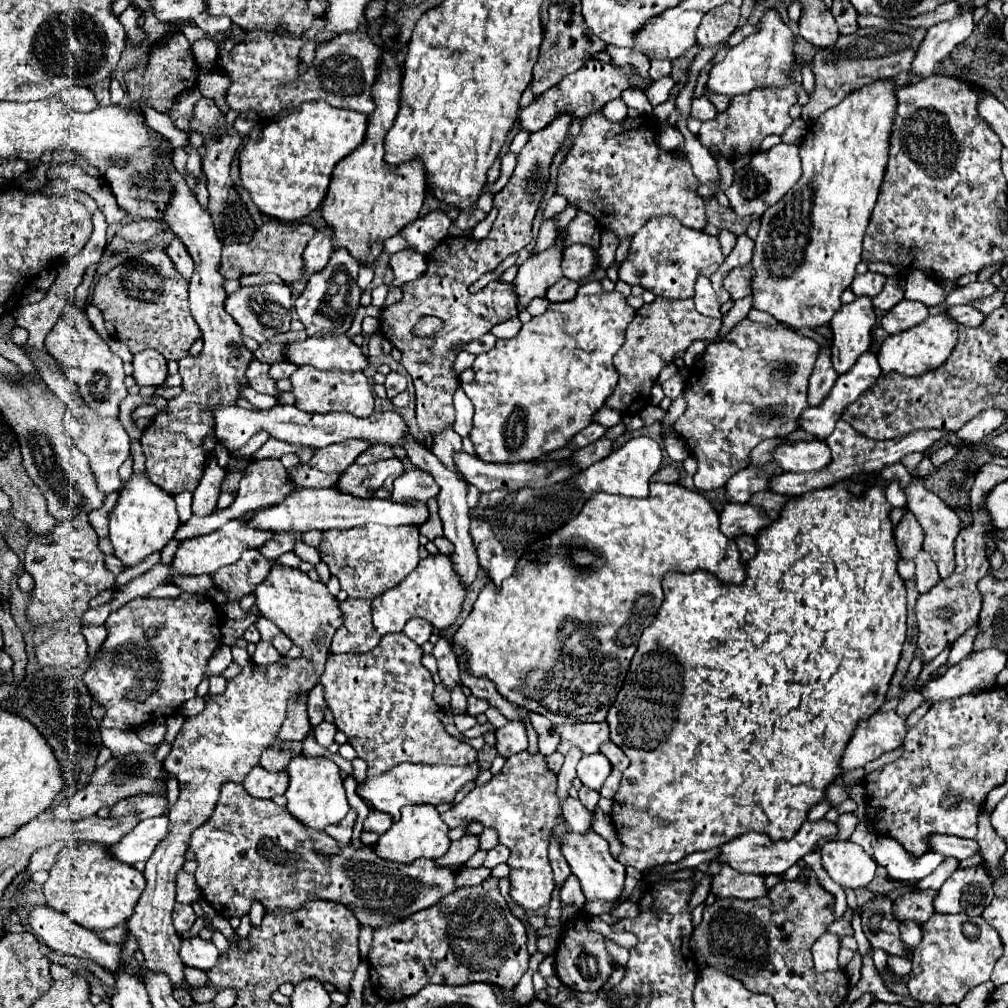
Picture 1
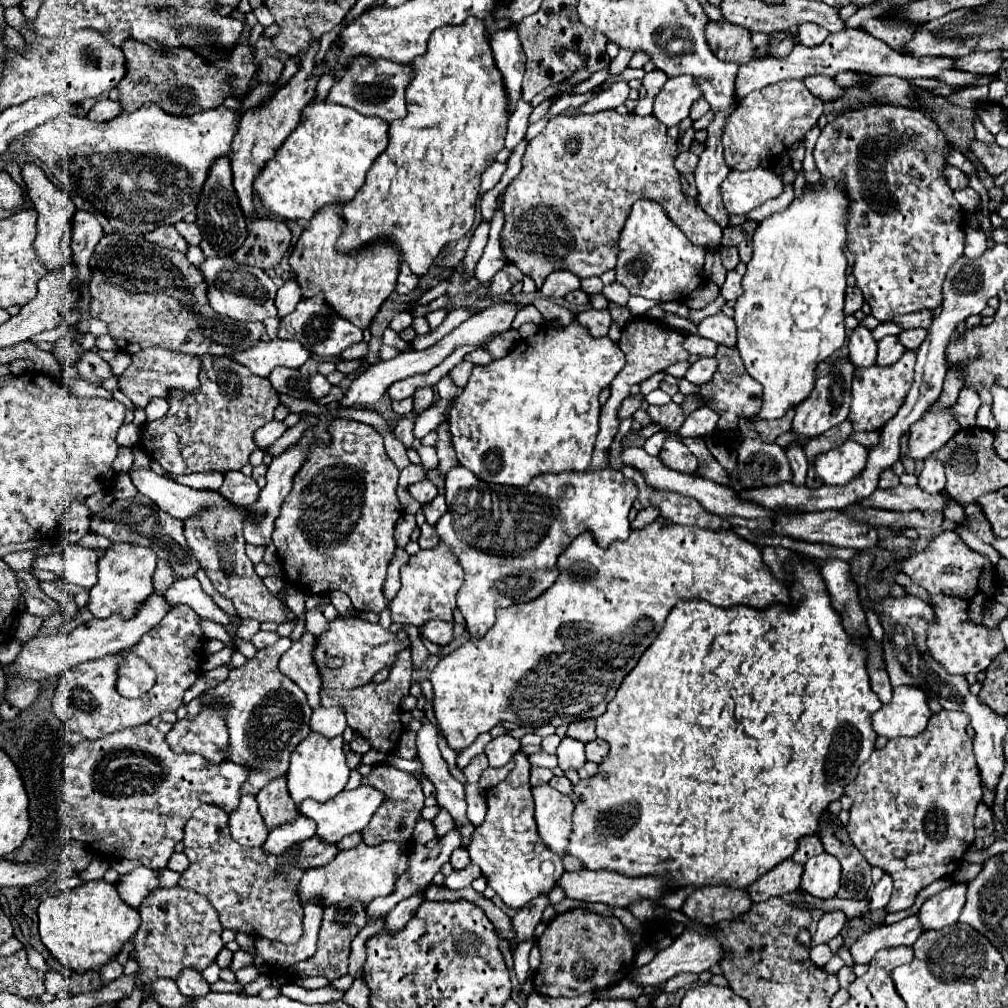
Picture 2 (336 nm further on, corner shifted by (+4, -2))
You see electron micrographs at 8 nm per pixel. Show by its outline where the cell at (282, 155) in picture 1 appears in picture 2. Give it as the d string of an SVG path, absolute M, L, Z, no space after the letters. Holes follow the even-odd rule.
M329 101L309 103L303 109L295 131L277 149L275 157L255 179L263 207L283 219L313 219L325 205L345 205L363 187L373 161L389 143L389 125L383 119L367 117L355 109Z

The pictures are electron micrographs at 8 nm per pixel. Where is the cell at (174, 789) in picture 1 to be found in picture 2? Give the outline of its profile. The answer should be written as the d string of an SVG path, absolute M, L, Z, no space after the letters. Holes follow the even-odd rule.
M183 887L157 889L141 903L141 907L137 907L137 911L141 915L141 925L133 937L131 957L139 965L141 983L151 983L161 977L177 979L187 967L203 971L223 949L219 915L213 905L195 891Z

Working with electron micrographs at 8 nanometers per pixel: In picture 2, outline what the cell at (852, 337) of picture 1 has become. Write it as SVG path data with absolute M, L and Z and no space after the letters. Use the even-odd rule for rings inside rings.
M835 359L833 365L835 367L829 375L825 375L823 379L817 379L815 389L809 395L809 399L805 399L803 403L799 403L795 407L791 433L797 437L797 441L793 441L793 443L799 443L801 437L813 439L817 435L823 435L827 429L831 429L831 427L835 427L835 425L839 425L841 421L847 419L849 403L851 403L851 379L853 379L855 365L849 359Z

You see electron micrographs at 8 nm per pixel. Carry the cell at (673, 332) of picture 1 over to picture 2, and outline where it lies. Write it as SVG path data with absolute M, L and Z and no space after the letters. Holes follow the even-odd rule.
M635 317L635 319L631 319L623 327L619 345L621 345L621 351L627 357L627 363L617 373L617 379L613 379L613 383L611 383L611 397L607 399L607 403L601 409L599 432L597 443L595 443L595 451L593 451L591 469L605 469L605 451L609 451L609 443L613 443L613 439L615 439L615 435L619 429L620 421L617 417L617 412L619 411L619 407L621 407L621 403L623 403L623 399L629 395L629 389L633 385L643 383L653 373L665 371L667 367L671 367L671 365L675 365L679 361L687 361L689 359L687 351L683 349L683 339L685 339L683 333L667 329L665 325L661 325L659 321L653 321L649 317Z

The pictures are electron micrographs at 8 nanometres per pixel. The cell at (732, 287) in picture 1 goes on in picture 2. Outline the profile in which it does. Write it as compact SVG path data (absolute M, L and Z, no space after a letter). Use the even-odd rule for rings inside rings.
M739 263L735 269L727 271L727 279L725 279L723 287L721 287L721 295L723 295L727 301L737 299L737 297L741 295L741 291L743 291L743 287L741 287L743 275L745 275L745 263Z

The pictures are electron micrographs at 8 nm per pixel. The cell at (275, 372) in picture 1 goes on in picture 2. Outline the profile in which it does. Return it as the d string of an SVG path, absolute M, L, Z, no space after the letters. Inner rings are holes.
M275 367L275 371L269 375L269 381L273 383L275 391L281 395L297 399L305 399L309 395L309 381L299 373L299 369Z

